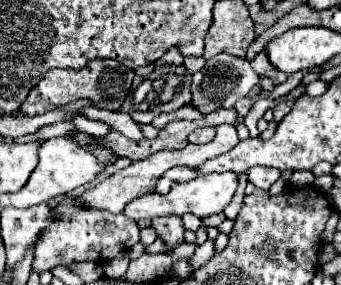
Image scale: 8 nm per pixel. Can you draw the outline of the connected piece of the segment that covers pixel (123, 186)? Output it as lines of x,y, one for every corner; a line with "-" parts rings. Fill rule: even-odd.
221,125
217,127
217,137
207,143
207,145
187,145
185,149
179,149
179,151
159,151
143,161
133,161
127,169
123,171
117,171
113,177
109,177
107,181
99,183
95,189
87,191
85,195
81,195
79,199
83,201
83,205
91,205
91,209
107,209
111,213
121,213
125,209
125,205
129,201
133,201
135,197
141,197
145,193
151,193
155,191
155,185
157,181
161,179
161,175
171,169
171,167
177,167
177,165
187,165
187,167
201,167
205,161
213,159
213,157
219,157
221,153
229,151
231,147
235,147
239,143
237,139
237,131
235,131
235,125

